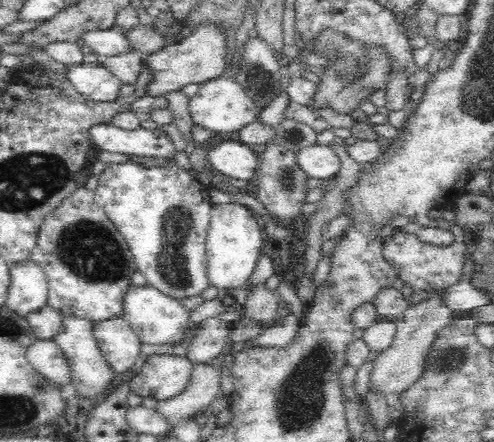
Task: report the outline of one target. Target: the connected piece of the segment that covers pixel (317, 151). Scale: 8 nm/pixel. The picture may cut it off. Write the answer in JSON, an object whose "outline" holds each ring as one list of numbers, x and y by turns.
{"outline":[[317,142,295,152,296,165,315,179,328,179,336,176,341,168,340,159,329,146]]}

